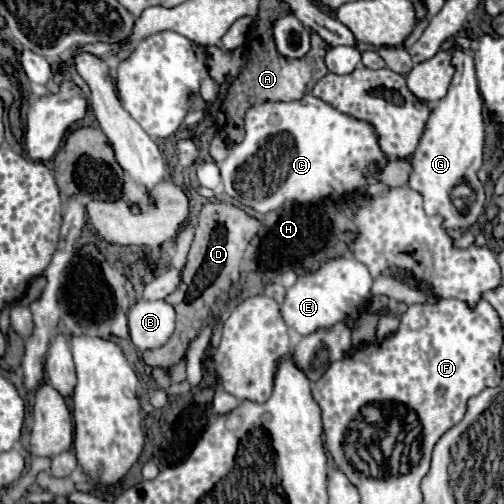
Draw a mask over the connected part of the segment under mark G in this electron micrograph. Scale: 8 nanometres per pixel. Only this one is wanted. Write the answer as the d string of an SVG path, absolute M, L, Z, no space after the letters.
M454 50L452 66L456 68L456 72L450 82L448 94L430 108L430 118L424 126L418 148L410 158L414 170L412 178L408 180L408 186L422 194L426 214L440 214L448 230L472 226L482 214L486 198L484 186L478 180L484 150L484 118L474 60L468 52Z

